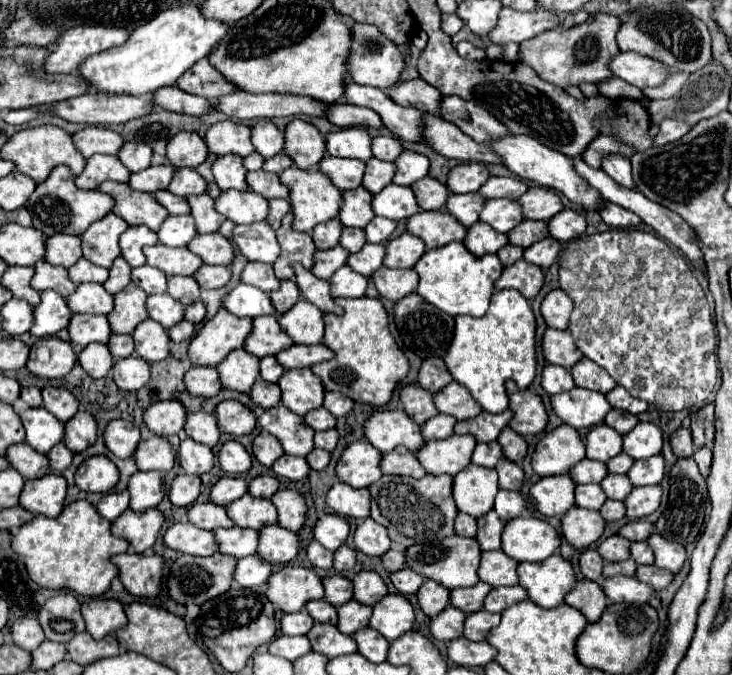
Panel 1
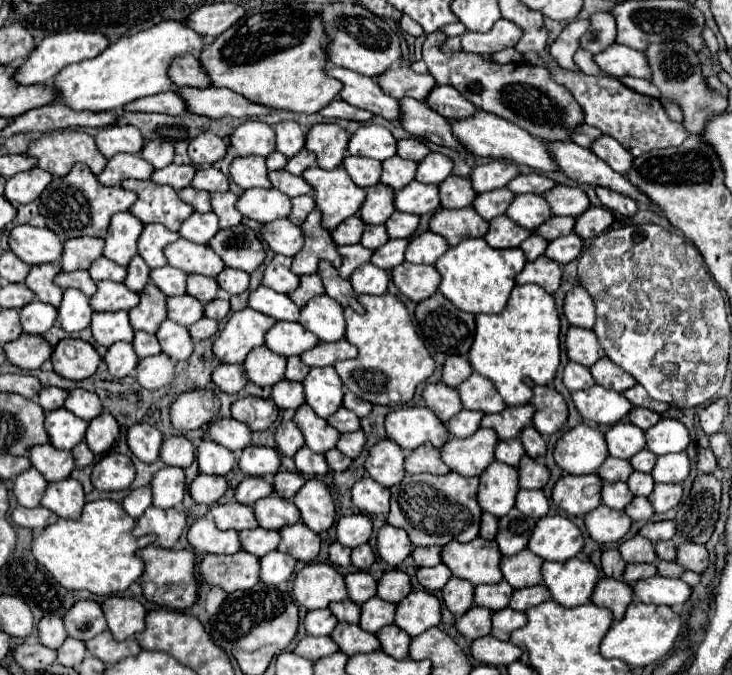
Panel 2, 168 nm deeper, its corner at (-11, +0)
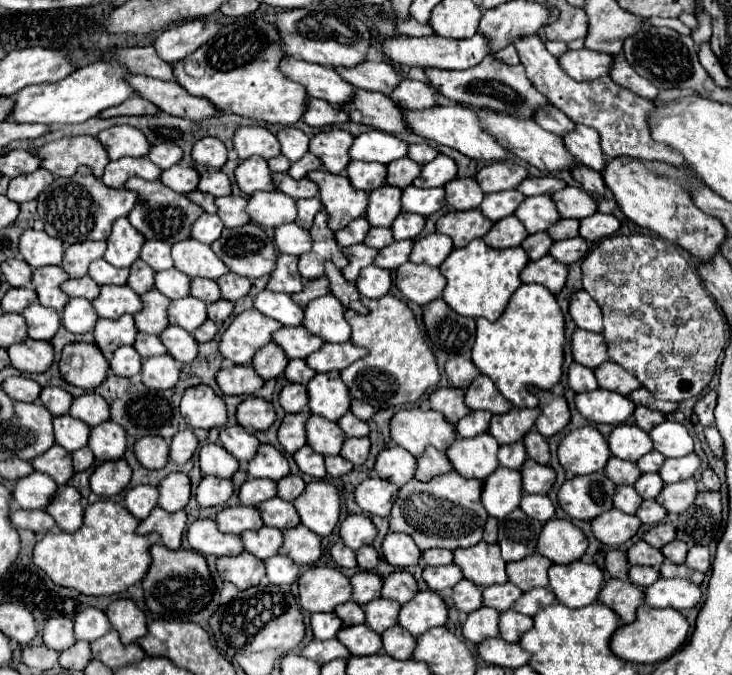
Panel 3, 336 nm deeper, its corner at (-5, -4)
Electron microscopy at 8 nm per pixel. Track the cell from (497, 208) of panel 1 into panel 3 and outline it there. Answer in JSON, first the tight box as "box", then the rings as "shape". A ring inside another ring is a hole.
{"box":[515,197,561,233],"shape":[[[527,197],[515,211],[515,215],[521,219],[529,233],[547,231],[561,219],[551,197]]]}

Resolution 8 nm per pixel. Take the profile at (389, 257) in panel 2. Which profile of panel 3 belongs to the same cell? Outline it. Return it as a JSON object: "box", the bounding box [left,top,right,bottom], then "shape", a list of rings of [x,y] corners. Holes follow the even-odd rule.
{"box":[375,239,413,269],"shape":[[[405,239],[405,241],[395,241],[387,247],[383,247],[375,259],[377,267],[385,267],[385,269],[397,269],[399,265],[409,261],[409,253],[413,249],[413,241]]]}

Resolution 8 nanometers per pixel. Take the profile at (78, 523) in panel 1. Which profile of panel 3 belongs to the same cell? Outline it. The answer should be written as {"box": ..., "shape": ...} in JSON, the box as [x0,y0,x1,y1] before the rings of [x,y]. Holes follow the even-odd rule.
{"box":[33,501,153,595],"shape":[[[97,501],[87,505],[85,521],[75,533],[47,533],[37,541],[33,551],[33,563],[41,567],[57,585],[77,589],[85,595],[113,595],[127,591],[127,587],[139,583],[149,565],[149,549],[153,545],[151,537],[141,537],[135,533],[139,519],[135,519],[125,507],[113,501]]]}

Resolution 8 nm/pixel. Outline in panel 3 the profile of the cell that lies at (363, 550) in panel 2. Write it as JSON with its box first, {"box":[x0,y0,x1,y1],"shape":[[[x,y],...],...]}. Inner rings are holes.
{"box":[357,545,379,571],"shape":[[[365,545],[357,551],[357,563],[359,563],[359,569],[363,571],[371,571],[377,567],[379,563],[379,553],[371,547],[371,545]]]}

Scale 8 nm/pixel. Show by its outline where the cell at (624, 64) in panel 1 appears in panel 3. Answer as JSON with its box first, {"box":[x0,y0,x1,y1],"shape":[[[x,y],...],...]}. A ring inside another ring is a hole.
{"box":[557,49,613,81],"shape":[[[567,49],[557,61],[569,77],[577,81],[593,81],[609,73],[613,57],[607,53],[597,53],[589,49],[579,49],[579,51]]]}

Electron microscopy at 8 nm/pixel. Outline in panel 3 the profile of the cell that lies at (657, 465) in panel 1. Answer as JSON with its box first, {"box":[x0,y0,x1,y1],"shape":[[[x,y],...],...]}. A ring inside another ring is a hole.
{"box":[659,453,701,483],"shape":[[[691,453],[691,455],[685,455],[685,457],[667,459],[665,465],[661,467],[659,475],[663,477],[665,483],[677,483],[677,481],[693,477],[699,467],[701,467],[701,459],[695,453]]]}

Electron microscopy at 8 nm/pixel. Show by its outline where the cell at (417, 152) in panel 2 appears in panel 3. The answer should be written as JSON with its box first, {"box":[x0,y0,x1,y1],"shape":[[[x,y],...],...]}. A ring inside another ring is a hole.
{"box":[409,143,439,165],"shape":[[[419,143],[419,145],[409,145],[409,159],[413,159],[419,165],[427,165],[429,161],[433,161],[439,155],[437,149],[429,147],[427,143]]]}

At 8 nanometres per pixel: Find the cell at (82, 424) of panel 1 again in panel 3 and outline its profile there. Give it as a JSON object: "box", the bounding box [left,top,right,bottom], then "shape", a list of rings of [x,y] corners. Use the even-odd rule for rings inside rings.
{"box":[89,421,127,463],"shape":[[[105,421],[91,429],[89,447],[99,463],[121,459],[127,449],[127,433],[121,425],[113,421]]]}

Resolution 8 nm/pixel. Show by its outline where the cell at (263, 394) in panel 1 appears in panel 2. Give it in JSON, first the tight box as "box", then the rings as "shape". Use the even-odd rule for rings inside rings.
{"box":[271,379,305,409],"shape":[[[281,379],[279,383],[273,385],[271,391],[271,399],[279,409],[297,409],[299,405],[303,405],[305,395],[303,395],[303,385],[295,383],[295,381],[287,381]]]}

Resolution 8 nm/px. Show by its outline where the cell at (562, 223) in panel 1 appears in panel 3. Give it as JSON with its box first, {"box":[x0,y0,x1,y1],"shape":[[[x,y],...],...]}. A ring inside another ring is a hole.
{"box":[579,213,621,243],"shape":[[[597,213],[591,217],[581,219],[581,229],[579,235],[589,241],[589,243],[597,243],[605,237],[611,237],[619,231],[621,221],[615,215],[605,215],[605,213]]]}

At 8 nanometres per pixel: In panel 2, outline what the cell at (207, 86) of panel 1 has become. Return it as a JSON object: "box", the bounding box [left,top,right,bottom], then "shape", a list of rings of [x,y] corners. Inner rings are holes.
{"box":[169,55,211,87],"shape":[[[183,55],[171,63],[169,75],[177,87],[211,87],[207,71],[193,55]]]}

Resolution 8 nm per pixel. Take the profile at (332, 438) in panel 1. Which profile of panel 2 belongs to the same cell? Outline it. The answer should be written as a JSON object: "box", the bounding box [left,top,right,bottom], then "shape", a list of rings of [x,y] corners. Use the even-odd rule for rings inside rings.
{"box":[337,431,365,459],"shape":[[[363,431],[343,433],[343,435],[339,437],[339,441],[337,441],[337,449],[339,449],[343,455],[351,457],[351,459],[355,459],[355,457],[361,453],[363,445],[365,445],[365,435],[363,435]]]}

